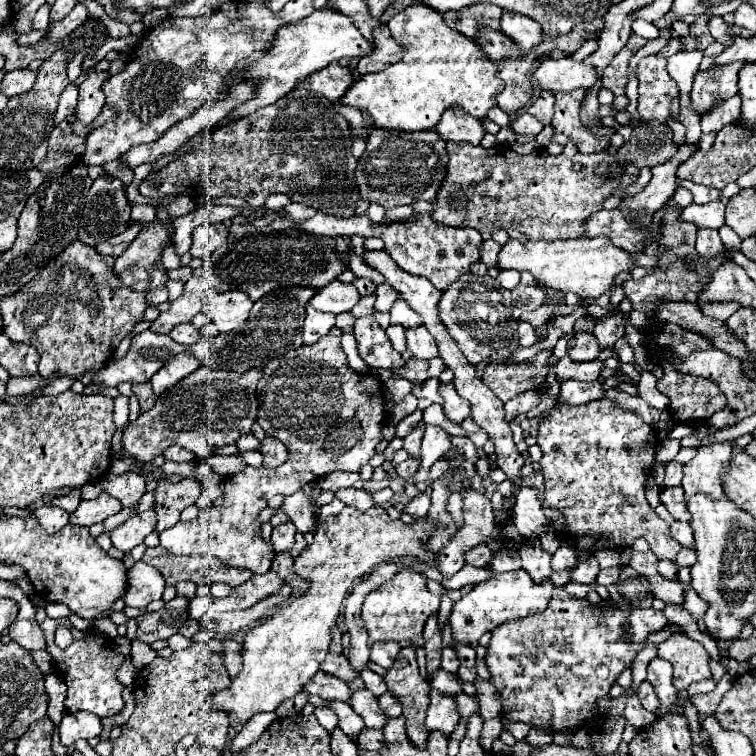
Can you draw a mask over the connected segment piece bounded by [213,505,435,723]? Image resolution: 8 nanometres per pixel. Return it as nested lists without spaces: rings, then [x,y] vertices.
[[[373,505],[367,513],[345,507],[339,515],[323,519],[313,543],[295,557],[293,571],[303,575],[309,583],[307,591],[245,633],[241,651],[243,667],[227,689],[213,693],[215,707],[225,711],[231,719],[247,723],[253,715],[275,711],[285,699],[295,697],[319,671],[321,661],[329,653],[331,627],[337,623],[345,593],[359,579],[373,573],[381,561],[411,555],[435,565],[433,553],[425,551],[421,545],[431,531],[433,525],[429,521],[405,525],[403,521],[393,521],[379,505]]]

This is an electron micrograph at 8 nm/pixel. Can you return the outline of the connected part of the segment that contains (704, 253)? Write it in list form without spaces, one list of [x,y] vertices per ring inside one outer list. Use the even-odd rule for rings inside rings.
[[[697,229],[697,253],[701,257],[717,257],[725,251],[723,241],[719,239],[719,233],[715,229]]]

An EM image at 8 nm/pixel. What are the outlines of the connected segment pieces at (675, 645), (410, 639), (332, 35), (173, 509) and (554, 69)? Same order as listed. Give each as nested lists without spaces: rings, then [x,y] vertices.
[[[673,633],[667,641],[657,647],[657,653],[673,665],[673,683],[679,691],[687,689],[695,681],[711,679],[709,653],[699,641],[687,637],[685,633]]]
[[[411,569],[399,571],[389,583],[371,591],[363,603],[363,621],[369,633],[369,641],[407,641],[413,647],[423,645],[423,627],[431,615],[439,611],[439,597],[429,593],[425,577]]]
[[[329,7],[325,9],[315,9],[309,17],[299,19],[295,23],[283,25],[277,31],[277,39],[273,39],[273,47],[265,55],[265,59],[259,59],[245,71],[243,79],[247,77],[261,77],[261,85],[255,93],[255,97],[249,103],[243,103],[243,107],[237,107],[233,115],[245,117],[257,111],[259,107],[275,103],[279,97],[285,97],[301,79],[311,75],[313,71],[319,71],[327,67],[331,61],[339,61],[343,57],[355,59],[355,57],[365,57],[373,51],[375,47],[361,35],[361,31],[355,27],[353,19],[345,13],[333,11]]]
[[[159,479],[153,503],[153,509],[157,513],[155,533],[173,527],[179,521],[181,511],[193,505],[197,497],[199,497],[199,483],[193,479],[183,479],[179,483],[169,483],[165,479]]]
[[[547,59],[533,73],[533,81],[541,91],[571,93],[575,89],[589,89],[597,81],[593,67],[575,63],[571,59]]]

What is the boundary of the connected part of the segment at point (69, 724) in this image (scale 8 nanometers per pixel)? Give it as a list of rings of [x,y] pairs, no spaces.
[[[85,711],[65,713],[61,719],[61,745],[69,747],[77,739],[91,739],[101,733],[101,719]]]

